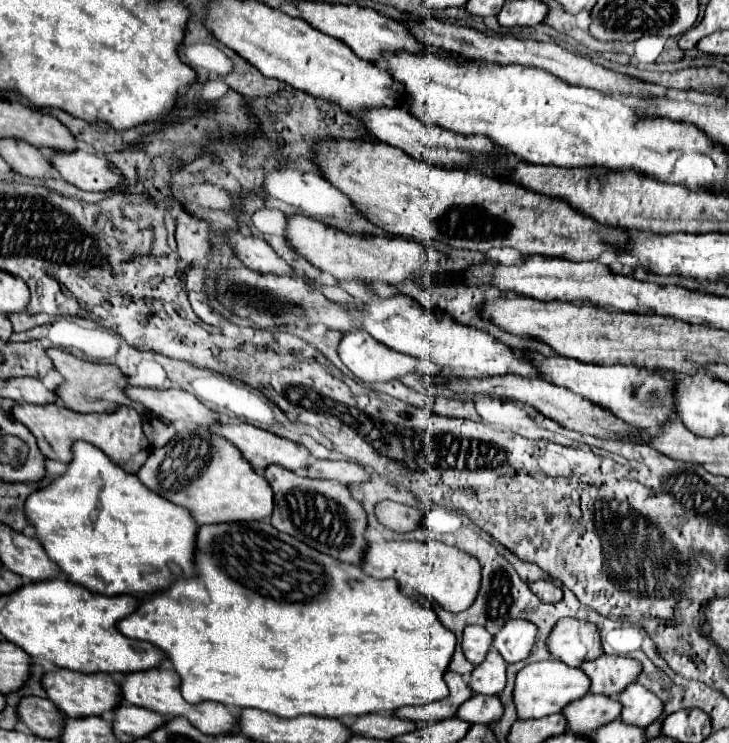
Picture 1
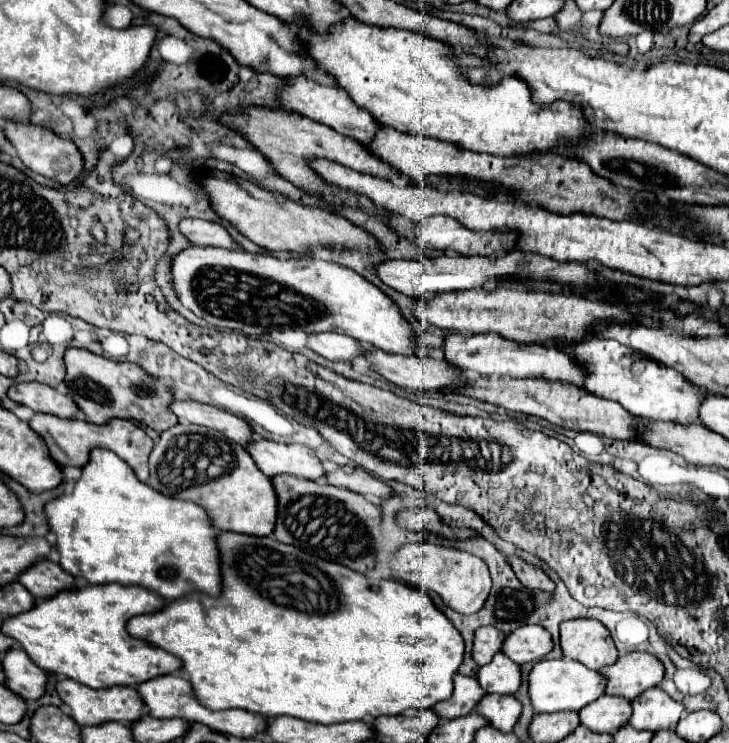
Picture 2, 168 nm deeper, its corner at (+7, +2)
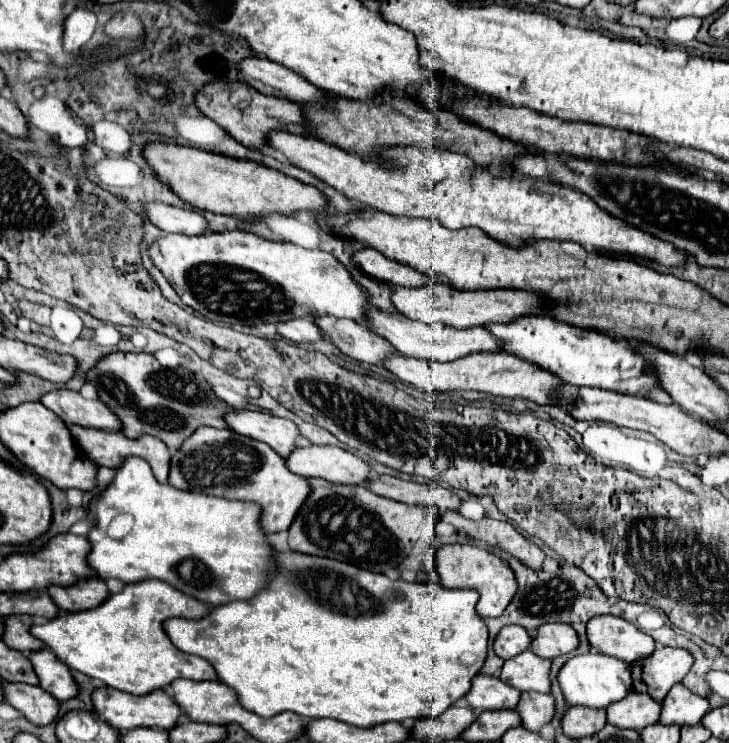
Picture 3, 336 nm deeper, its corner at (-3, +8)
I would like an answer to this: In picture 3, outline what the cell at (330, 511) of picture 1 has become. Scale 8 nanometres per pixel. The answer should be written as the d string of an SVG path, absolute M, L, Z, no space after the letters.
M308 479L312 485L312 493L298 511L290 531L288 531L288 545L296 553L304 555L324 555L328 559L340 559L358 567L364 567L368 571L384 573L390 567L398 567L412 551L414 543L424 537L428 545L432 545L436 537L436 523L440 519L440 513L434 509L434 519L422 509L406 503L398 503L386 497L380 497L366 489L364 485L352 487L352 485L334 485L324 479Z

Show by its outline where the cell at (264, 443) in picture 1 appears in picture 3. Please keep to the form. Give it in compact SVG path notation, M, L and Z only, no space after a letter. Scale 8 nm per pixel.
M304 445L298 447L286 461L290 471L302 477L320 477L340 485L364 485L372 477L370 465L340 447Z

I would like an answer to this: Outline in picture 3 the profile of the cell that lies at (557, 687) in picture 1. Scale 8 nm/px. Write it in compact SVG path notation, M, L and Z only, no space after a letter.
M600 653L576 655L576 657L568 659L568 663L560 669L558 681L560 681L560 687L564 691L568 705L606 709L608 705L612 705L632 693L632 667L630 667L630 663L624 663L622 659L606 657Z

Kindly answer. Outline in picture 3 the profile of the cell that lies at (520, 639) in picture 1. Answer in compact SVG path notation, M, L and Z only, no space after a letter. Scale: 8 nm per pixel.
M546 623L538 629L534 641L532 641L532 651L538 657L546 657L546 659L554 659L558 655L566 655L572 653L574 649L578 649L578 633L562 623Z

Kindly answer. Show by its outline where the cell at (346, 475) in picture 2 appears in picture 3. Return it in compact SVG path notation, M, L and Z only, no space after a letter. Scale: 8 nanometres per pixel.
M382 475L378 479L370 479L366 485L376 495L406 503L406 505L430 505L436 507L440 513L454 511L460 507L458 495L442 485L422 485L414 481L402 481L390 475Z

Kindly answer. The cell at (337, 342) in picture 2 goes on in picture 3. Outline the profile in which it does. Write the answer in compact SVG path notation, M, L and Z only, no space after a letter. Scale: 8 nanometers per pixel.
M290 319L288 323L276 323L276 333L288 341L300 343L300 341L318 341L324 339L322 331L314 325L312 319Z

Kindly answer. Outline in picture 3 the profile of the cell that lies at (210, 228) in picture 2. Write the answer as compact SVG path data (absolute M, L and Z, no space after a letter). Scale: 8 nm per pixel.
M146 203L144 217L164 233L202 235L210 231L206 219L198 211L188 211L164 203Z

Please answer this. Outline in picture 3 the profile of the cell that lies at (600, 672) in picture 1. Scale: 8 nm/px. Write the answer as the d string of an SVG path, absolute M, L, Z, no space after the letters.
M658 647L650 657L644 657L632 665L634 687L646 691L656 701L662 701L672 685L686 677L692 663L694 657L686 649Z

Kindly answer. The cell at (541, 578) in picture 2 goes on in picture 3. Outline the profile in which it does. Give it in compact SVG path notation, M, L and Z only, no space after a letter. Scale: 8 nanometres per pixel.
M456 517L454 521L440 521L438 525L438 535L442 531L442 527L448 531L458 529L460 533L466 533L472 539L484 541L492 547L498 547L510 555L514 555L516 559L520 559L522 563L526 563L532 569L542 569L542 561L544 561L544 553L540 547L536 547L532 541L528 541L522 533L518 533L510 523L506 521L494 521L494 519L482 519L482 521L470 521L464 517Z

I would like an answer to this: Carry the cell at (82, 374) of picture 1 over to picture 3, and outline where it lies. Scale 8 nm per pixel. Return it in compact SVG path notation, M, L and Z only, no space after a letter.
M112 353L112 355L108 355L108 359L104 357L92 371L88 371L86 379L98 387L100 399L112 411L116 411L116 415L122 419L122 423L124 423L122 433L132 439L136 439L136 435L154 435L154 437L162 439L170 451L176 451L176 447L180 447L180 443L184 443L184 439L188 439L188 435L192 435L192 431L196 431L196 427L208 425L208 427L218 427L218 429L230 429L224 421L224 415L232 413L234 407L220 401L214 395L212 387L206 381L204 383L198 381L188 369L184 369L184 367L166 369L150 353Z

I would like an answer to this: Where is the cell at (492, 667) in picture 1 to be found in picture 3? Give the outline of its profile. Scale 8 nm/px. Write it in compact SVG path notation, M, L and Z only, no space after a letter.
M524 651L516 655L516 659L508 659L504 663L500 679L516 687L518 691L550 693L550 687L552 687L550 667L552 667L552 661L542 659L532 651Z

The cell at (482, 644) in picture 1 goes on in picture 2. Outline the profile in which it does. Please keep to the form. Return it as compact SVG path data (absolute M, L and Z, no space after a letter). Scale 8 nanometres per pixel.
M494 627L476 629L474 645L472 645L472 659L478 665L486 665L486 661L490 663L490 659L500 651L500 647L502 647L502 637L498 641L498 629Z

